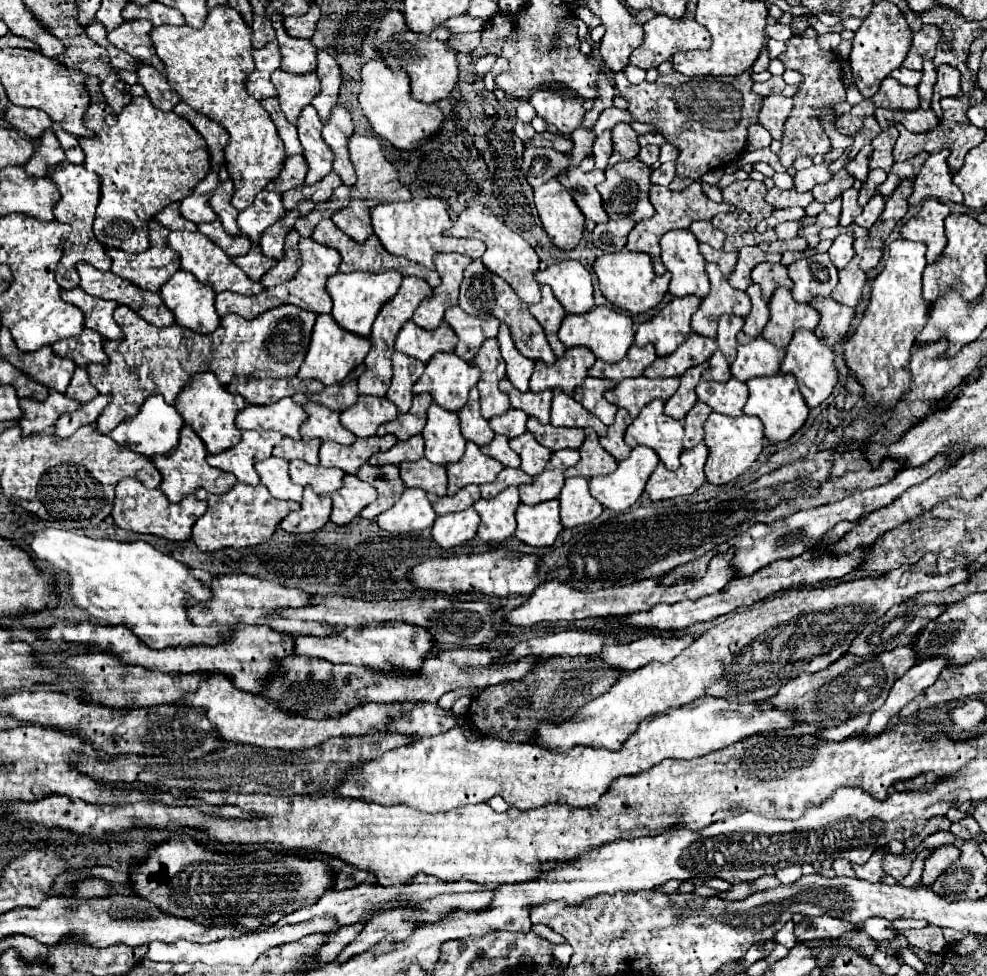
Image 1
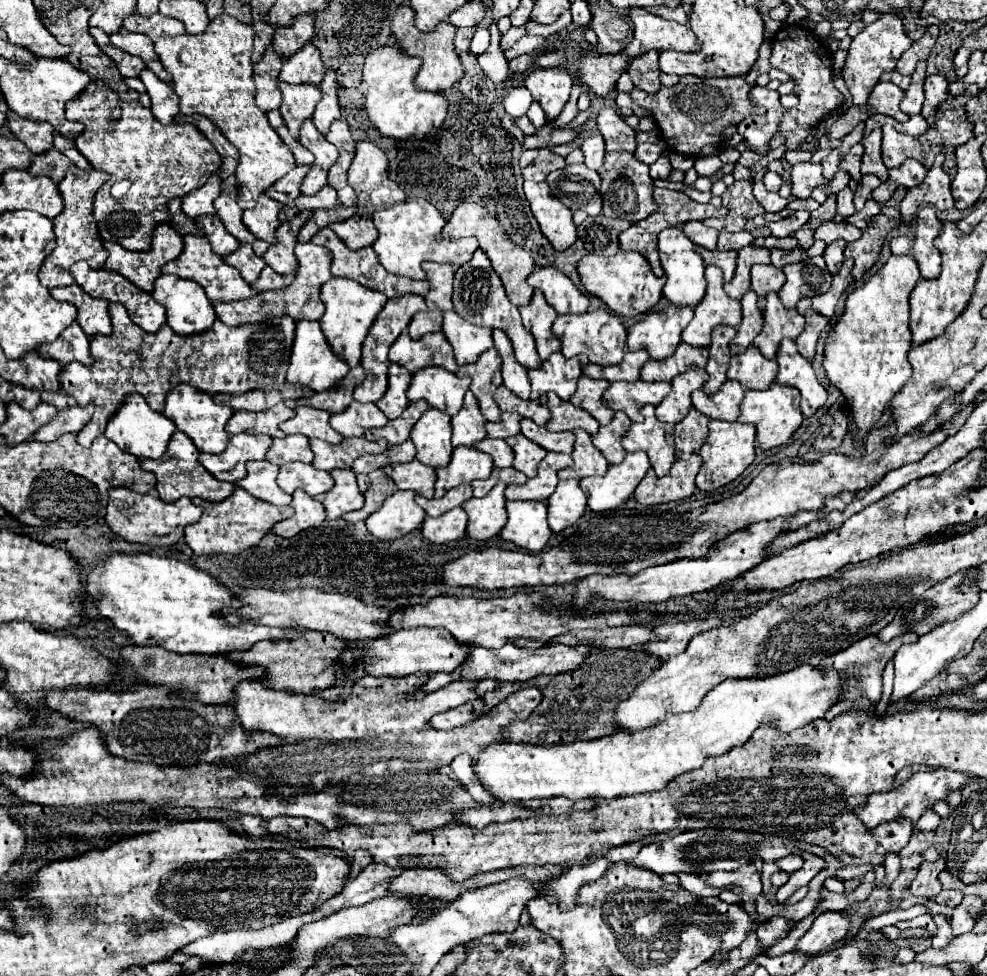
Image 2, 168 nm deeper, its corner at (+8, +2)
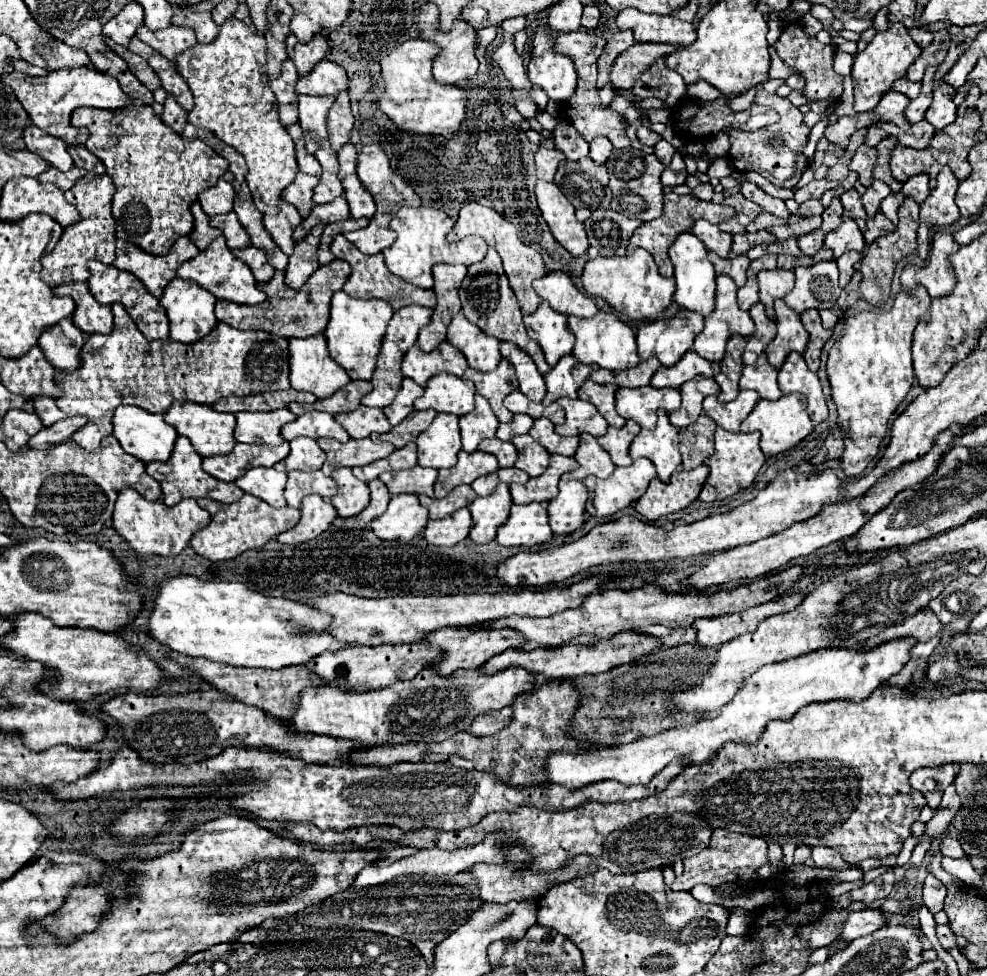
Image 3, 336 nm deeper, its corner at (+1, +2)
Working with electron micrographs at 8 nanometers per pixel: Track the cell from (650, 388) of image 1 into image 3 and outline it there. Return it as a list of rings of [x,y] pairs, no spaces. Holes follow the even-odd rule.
[[[637,387],[637,389],[617,389],[617,411],[625,419],[637,421],[643,429],[655,429],[657,409],[675,411],[681,407],[681,395],[677,389],[653,389]]]

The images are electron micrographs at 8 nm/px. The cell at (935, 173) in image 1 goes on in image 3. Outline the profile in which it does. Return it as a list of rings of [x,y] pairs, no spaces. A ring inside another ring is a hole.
[[[945,165],[937,175],[937,187],[931,191],[927,201],[921,205],[921,223],[917,231],[917,253],[921,261],[929,257],[929,241],[931,233],[939,227],[947,227],[959,219],[959,209],[955,205],[955,191],[959,181]]]

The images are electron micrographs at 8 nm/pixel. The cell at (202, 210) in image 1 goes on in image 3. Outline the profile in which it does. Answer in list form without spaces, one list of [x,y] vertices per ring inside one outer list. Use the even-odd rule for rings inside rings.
[[[227,171],[219,183],[199,195],[199,203],[203,211],[213,217],[219,213],[227,213],[233,209],[233,199],[235,199],[235,189],[233,189],[233,175]]]

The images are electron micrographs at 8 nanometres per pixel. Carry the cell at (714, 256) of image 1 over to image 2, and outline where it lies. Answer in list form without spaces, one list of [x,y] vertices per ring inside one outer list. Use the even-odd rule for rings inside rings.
[[[696,247],[696,251],[704,257],[706,263],[714,263],[722,269],[724,273],[724,281],[730,281],[734,277],[734,269],[736,269],[736,251],[706,251],[702,247]]]

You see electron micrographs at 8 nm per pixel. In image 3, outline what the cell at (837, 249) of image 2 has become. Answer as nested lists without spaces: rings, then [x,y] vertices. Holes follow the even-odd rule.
[[[847,251],[843,257],[837,259],[839,273],[841,273],[841,281],[839,281],[841,287],[845,287],[851,281],[851,275],[855,273],[855,263],[859,263],[861,259],[863,259],[863,253],[853,253],[853,251]]]

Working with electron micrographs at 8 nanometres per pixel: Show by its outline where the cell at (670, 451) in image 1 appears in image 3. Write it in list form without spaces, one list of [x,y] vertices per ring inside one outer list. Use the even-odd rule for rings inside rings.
[[[659,409],[657,415],[657,427],[653,431],[641,429],[629,447],[629,455],[633,459],[647,457],[657,467],[657,477],[661,481],[669,481],[671,473],[681,465],[679,429],[669,423],[665,409]]]

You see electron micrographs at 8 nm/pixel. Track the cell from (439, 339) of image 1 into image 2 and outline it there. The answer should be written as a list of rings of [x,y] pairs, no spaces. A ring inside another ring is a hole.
[[[442,331],[428,333],[420,339],[412,339],[408,333],[402,333],[390,349],[390,361],[396,361],[404,365],[410,373],[428,367],[428,365],[438,365],[448,371],[456,371],[458,365],[454,361],[452,345],[444,337]]]

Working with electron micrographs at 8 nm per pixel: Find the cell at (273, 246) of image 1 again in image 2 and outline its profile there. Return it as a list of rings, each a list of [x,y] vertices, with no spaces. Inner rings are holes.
[[[284,221],[276,229],[276,243],[272,243],[270,249],[264,253],[264,261],[280,275],[294,271],[296,269],[294,245],[296,245],[296,231],[292,229],[290,221]]]

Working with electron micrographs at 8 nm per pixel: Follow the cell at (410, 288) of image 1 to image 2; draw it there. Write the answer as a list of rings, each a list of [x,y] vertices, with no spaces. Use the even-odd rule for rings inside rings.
[[[404,295],[398,299],[390,299],[384,309],[380,311],[380,315],[376,317],[376,321],[372,323],[364,343],[362,343],[362,367],[366,371],[366,379],[354,389],[354,399],[360,403],[376,403],[380,397],[384,397],[386,387],[388,387],[388,347],[396,341],[396,337],[400,333],[404,333],[408,329],[410,319],[414,317],[414,313],[424,311],[426,309],[426,301],[420,295]]]

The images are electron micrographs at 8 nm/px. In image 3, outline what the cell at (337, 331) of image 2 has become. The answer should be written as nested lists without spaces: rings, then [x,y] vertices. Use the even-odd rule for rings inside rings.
[[[337,291],[331,299],[331,319],[325,329],[329,355],[347,371],[351,379],[371,379],[381,349],[383,333],[393,315],[391,305],[381,299],[353,299],[345,291]]]

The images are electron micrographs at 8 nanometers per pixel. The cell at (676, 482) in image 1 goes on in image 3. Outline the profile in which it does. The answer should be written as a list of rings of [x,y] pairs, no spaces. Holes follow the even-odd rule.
[[[699,465],[693,471],[675,471],[669,483],[653,479],[645,495],[635,503],[635,509],[647,521],[657,521],[663,515],[677,513],[699,497],[707,477],[707,465]]]

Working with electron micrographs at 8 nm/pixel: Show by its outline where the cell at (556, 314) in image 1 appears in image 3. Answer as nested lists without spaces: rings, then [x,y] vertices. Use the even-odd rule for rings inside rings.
[[[541,301],[539,309],[531,315],[523,315],[523,323],[531,339],[535,339],[543,353],[545,361],[553,367],[563,355],[569,355],[575,343],[575,335],[567,325],[567,317],[549,307],[547,301]]]

